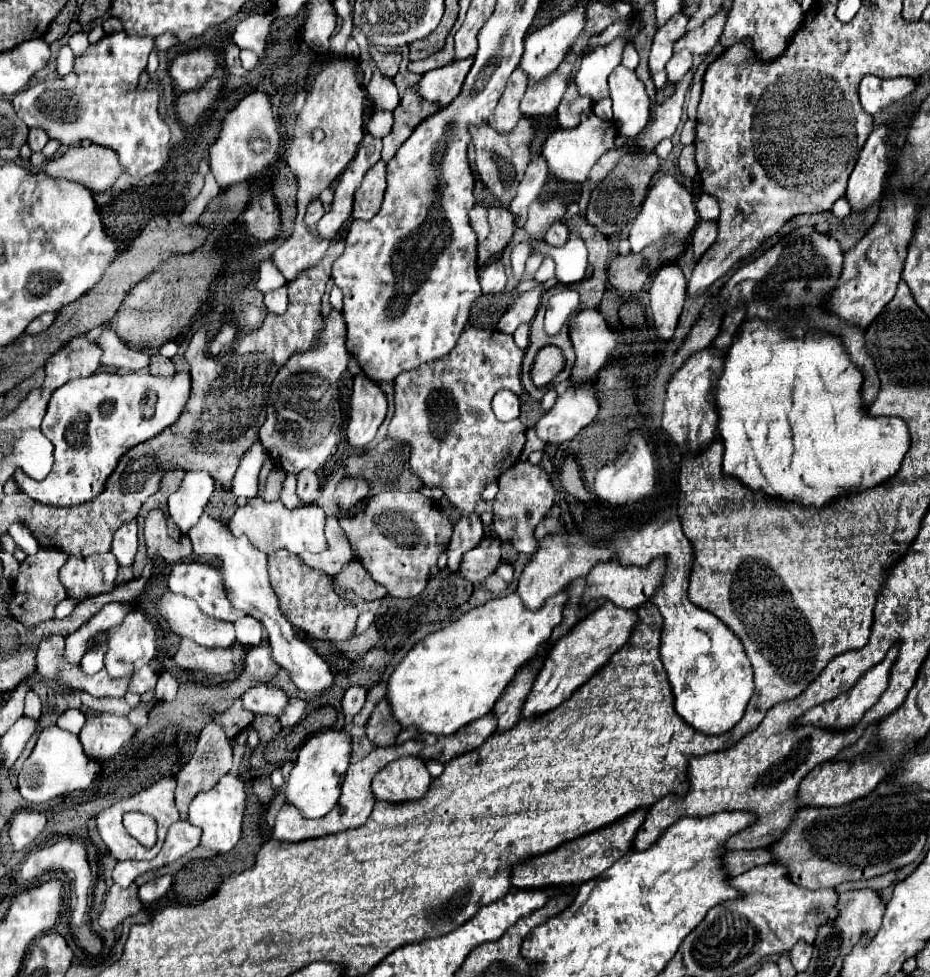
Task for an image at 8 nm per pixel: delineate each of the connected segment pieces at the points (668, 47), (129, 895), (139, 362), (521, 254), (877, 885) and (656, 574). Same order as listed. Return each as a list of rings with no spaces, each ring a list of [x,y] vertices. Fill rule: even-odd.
[[[683,13],[673,15],[661,29],[657,29],[653,45],[651,45],[651,55],[649,55],[649,71],[651,79],[655,83],[655,89],[661,89],[667,83],[665,75],[665,65],[673,55],[673,43],[687,33],[687,17]]]
[[[113,885],[105,893],[103,911],[99,915],[99,925],[103,929],[115,929],[125,917],[135,915],[143,905],[137,899],[137,885],[129,885],[127,889],[121,889],[119,885]]]
[[[105,327],[103,333],[99,335],[99,343],[103,345],[101,349],[103,353],[103,365],[107,367],[115,367],[115,369],[125,369],[125,371],[141,371],[149,365],[151,353],[145,355],[141,351],[131,349],[129,345],[123,345],[123,341],[119,341],[119,337]]]
[[[527,241],[513,247],[513,251],[511,251],[511,271],[513,271],[513,277],[517,281],[521,281],[521,277],[523,277],[527,257],[529,257],[529,243]]]
[[[898,870],[890,871],[885,875],[881,875],[873,879],[855,881],[853,883],[843,883],[843,885],[838,885],[835,889],[838,893],[861,888],[871,888],[877,891],[882,891],[883,889],[895,884],[897,872]]]
[[[613,557],[609,561],[599,561],[599,563],[595,563],[595,567],[587,575],[587,585],[585,585],[585,593],[583,593],[581,605],[587,605],[589,601],[603,597],[603,599],[611,601],[617,607],[637,609],[641,603],[651,599],[651,595],[663,585],[665,571],[667,571],[667,557],[655,557],[645,567],[621,565],[617,557]]]

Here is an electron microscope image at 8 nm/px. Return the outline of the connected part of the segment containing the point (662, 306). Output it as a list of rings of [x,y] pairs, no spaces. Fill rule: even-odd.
[[[677,263],[663,265],[663,269],[657,271],[653,285],[649,289],[651,295],[651,313],[653,323],[657,329],[657,335],[661,339],[671,339],[677,319],[683,309],[685,301],[685,275]]]

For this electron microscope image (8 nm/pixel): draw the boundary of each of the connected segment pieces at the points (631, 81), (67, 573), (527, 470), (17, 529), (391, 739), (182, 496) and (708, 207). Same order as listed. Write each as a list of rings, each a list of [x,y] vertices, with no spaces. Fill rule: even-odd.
[[[619,65],[609,77],[613,99],[613,123],[623,137],[635,137],[649,121],[651,99],[643,81],[629,69]]]
[[[111,553],[91,555],[85,559],[69,557],[63,569],[59,569],[59,579],[67,589],[69,599],[83,601],[87,597],[111,591],[115,587],[119,565]]]
[[[517,461],[505,475],[499,477],[499,493],[493,499],[493,529],[497,537],[505,543],[511,543],[519,553],[533,555],[537,551],[533,529],[549,513],[553,505],[553,485],[547,479],[547,473],[529,461]],[[541,491],[541,493],[539,493]]]
[[[15,523],[15,525],[11,525],[11,527],[9,527],[9,531],[7,531],[7,533],[15,539],[17,547],[21,547],[27,555],[35,555],[35,553],[39,551],[39,543],[35,541],[35,537],[31,535],[31,531],[29,531],[25,525]]]
[[[385,699],[375,705],[375,709],[365,725],[365,733],[367,733],[369,741],[377,747],[395,745],[397,735],[401,733],[401,727],[395,721],[391,721],[391,709]]]
[[[187,471],[179,491],[169,495],[169,515],[181,533],[187,533],[199,521],[213,487],[215,481],[207,471]]]
[[[701,193],[701,197],[697,199],[697,213],[705,221],[717,219],[719,217],[719,201],[715,201],[715,197],[711,197],[709,193]]]

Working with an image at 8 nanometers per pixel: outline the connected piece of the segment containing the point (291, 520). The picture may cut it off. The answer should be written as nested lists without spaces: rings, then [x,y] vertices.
[[[255,497],[255,499],[249,499],[245,507],[239,507],[235,511],[235,515],[229,519],[229,529],[233,535],[247,535],[249,541],[263,553],[287,549],[295,555],[301,555],[305,551],[321,553],[323,549],[327,549],[325,511],[319,505],[287,509],[281,501],[267,503],[261,497]]]

